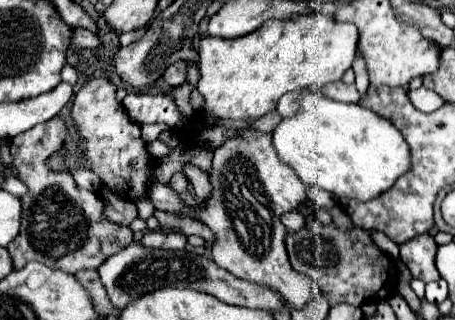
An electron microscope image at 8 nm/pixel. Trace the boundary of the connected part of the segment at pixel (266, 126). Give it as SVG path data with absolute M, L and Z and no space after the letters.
M268 112L268 114L264 114L262 118L258 118L256 122L252 122L250 128L262 130L262 132L272 132L278 122L280 122L280 114L278 114L278 112Z

